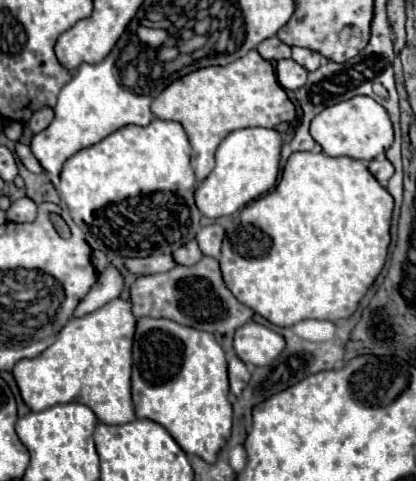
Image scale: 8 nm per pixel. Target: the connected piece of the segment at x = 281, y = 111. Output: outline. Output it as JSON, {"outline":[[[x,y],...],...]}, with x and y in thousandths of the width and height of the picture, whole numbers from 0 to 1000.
{"outline":[[[618,104],[546,137],[502,137],[430,162],[368,208],[363,233],[387,249],[440,258],[464,308],[459,341],[478,378],[512,353],[517,312],[550,274],[608,262],[656,266],[675,254],[709,249],[709,220],[666,170],[656,133],[627,121]]]}

